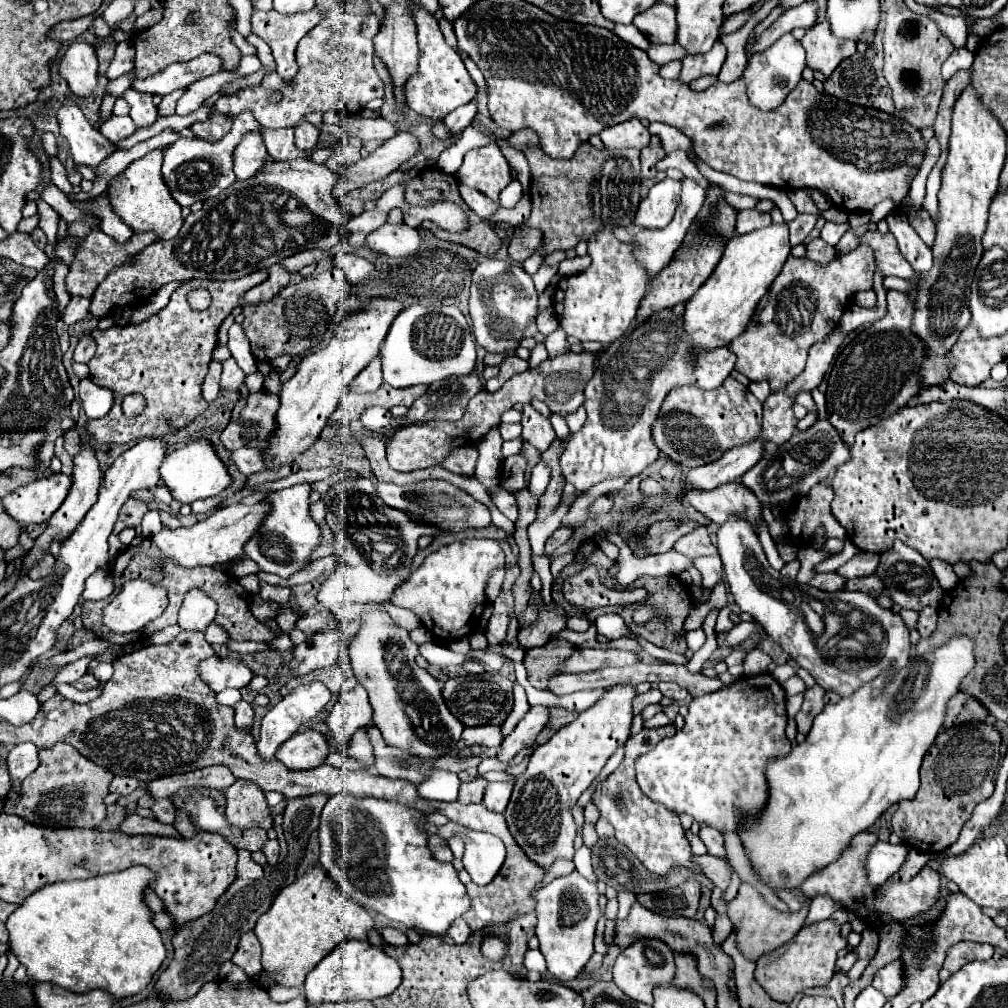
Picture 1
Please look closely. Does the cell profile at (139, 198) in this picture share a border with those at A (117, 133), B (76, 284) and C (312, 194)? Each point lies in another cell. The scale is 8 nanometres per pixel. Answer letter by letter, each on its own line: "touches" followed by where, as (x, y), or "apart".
A: apart
B: touches (148, 231)
C: touches (174, 235)

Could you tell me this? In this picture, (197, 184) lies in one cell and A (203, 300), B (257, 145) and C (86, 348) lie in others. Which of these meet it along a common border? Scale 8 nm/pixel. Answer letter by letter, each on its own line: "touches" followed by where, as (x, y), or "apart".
A: apart
B: touches (235, 149)
C: apart

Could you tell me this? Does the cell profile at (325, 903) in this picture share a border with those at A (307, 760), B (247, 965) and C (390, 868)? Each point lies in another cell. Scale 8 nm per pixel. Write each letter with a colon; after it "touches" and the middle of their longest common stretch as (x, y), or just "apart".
A: apart
B: touches (260, 948)
C: touches (340, 889)

